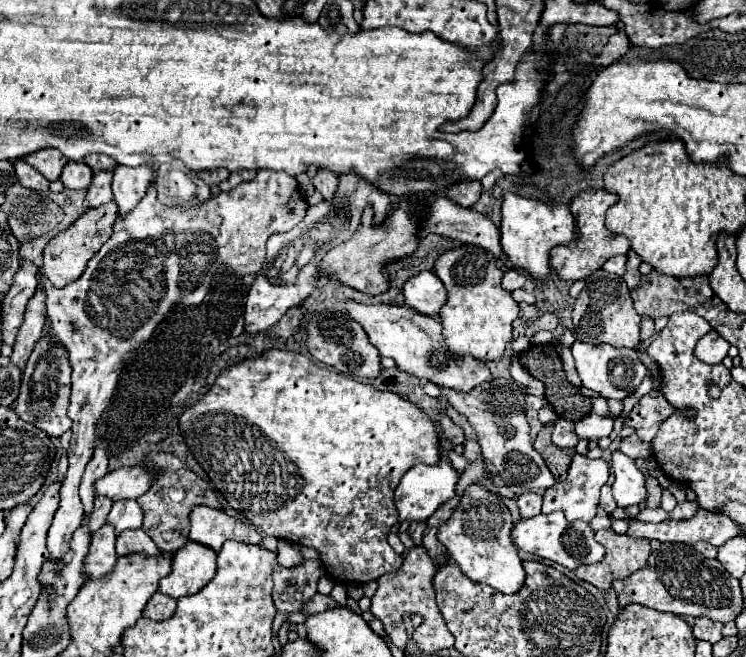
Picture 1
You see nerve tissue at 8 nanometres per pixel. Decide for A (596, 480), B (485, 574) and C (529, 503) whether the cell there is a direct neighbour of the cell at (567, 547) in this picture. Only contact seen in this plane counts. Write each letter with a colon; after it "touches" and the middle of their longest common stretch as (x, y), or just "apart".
A: touches (565, 516)
B: touches (511, 537)
C: touches (530, 516)

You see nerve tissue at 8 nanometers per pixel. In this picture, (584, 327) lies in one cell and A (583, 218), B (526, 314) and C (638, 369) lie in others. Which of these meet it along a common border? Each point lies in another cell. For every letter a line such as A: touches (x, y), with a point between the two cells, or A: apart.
A: touches (593, 273)
B: apart
C: touches (607, 344)

